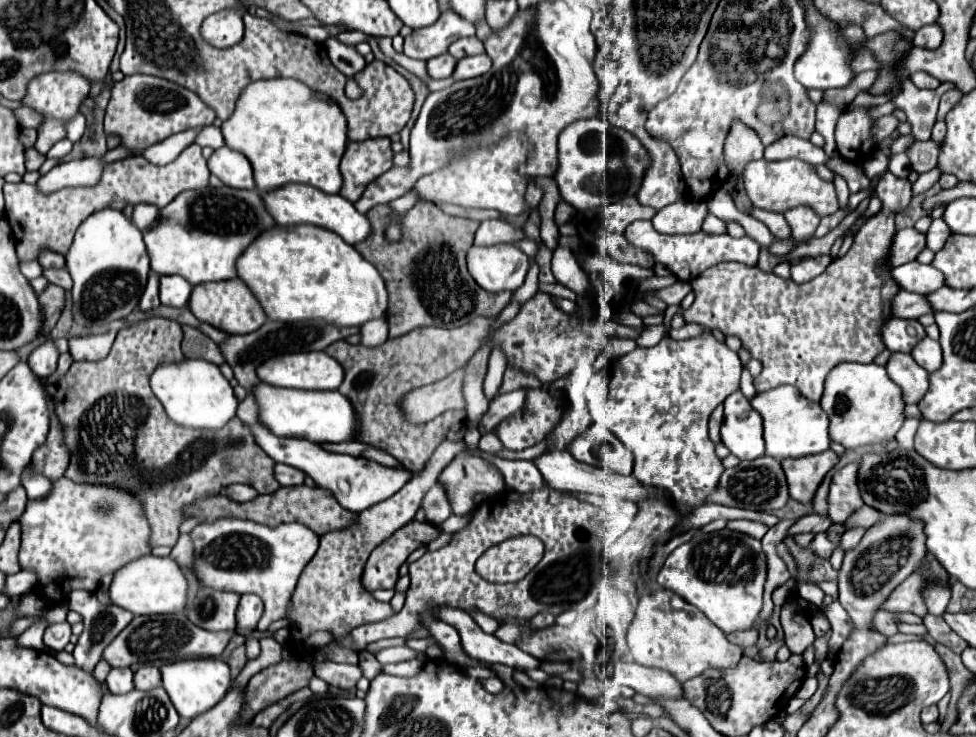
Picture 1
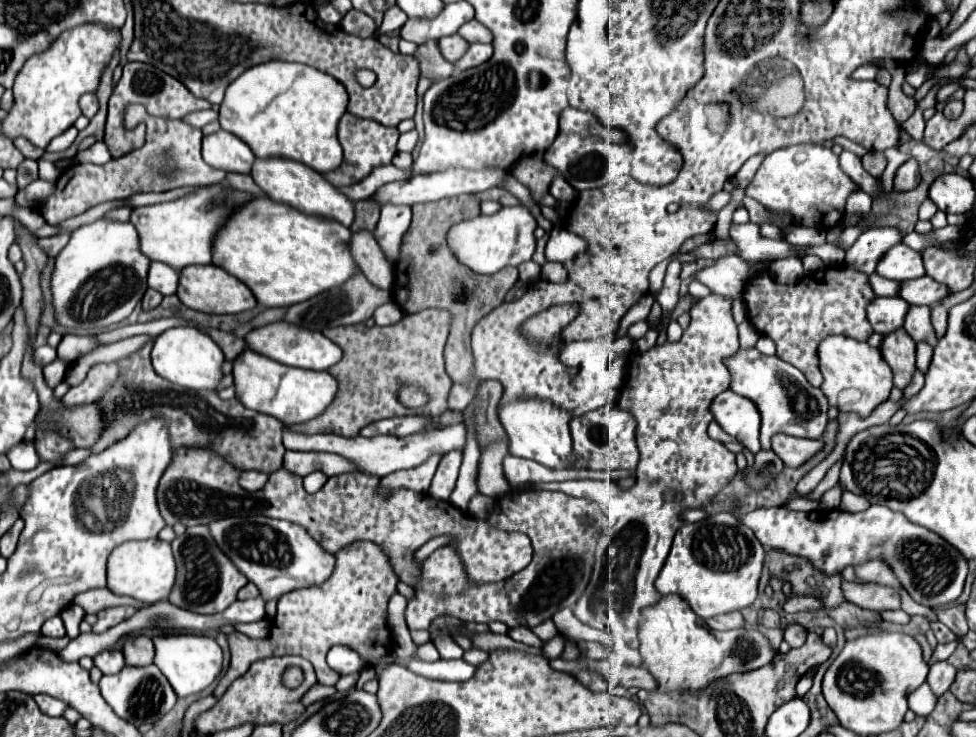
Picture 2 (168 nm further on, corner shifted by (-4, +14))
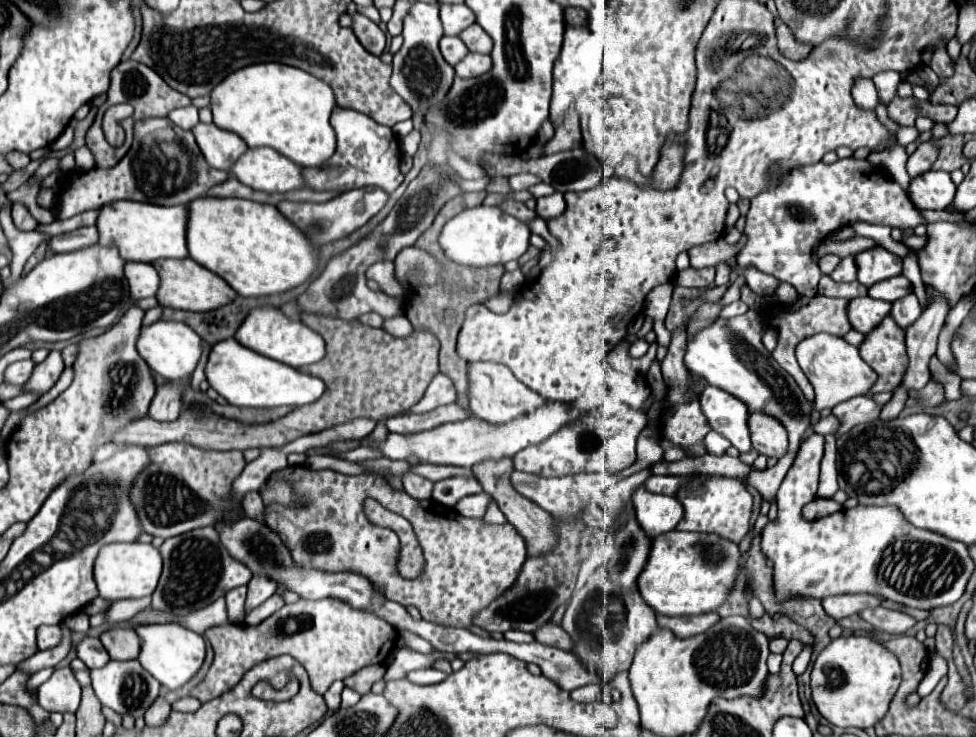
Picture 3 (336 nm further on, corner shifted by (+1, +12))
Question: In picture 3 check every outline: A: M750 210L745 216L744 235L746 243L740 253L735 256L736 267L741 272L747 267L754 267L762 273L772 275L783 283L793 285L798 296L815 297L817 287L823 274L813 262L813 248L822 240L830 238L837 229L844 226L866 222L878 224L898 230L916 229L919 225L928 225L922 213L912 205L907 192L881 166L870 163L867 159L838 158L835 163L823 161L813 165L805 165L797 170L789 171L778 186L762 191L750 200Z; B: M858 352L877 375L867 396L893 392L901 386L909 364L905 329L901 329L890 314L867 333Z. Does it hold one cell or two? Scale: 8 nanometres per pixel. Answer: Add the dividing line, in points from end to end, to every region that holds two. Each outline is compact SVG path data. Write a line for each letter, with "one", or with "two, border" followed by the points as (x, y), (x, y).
A: one
B: one

